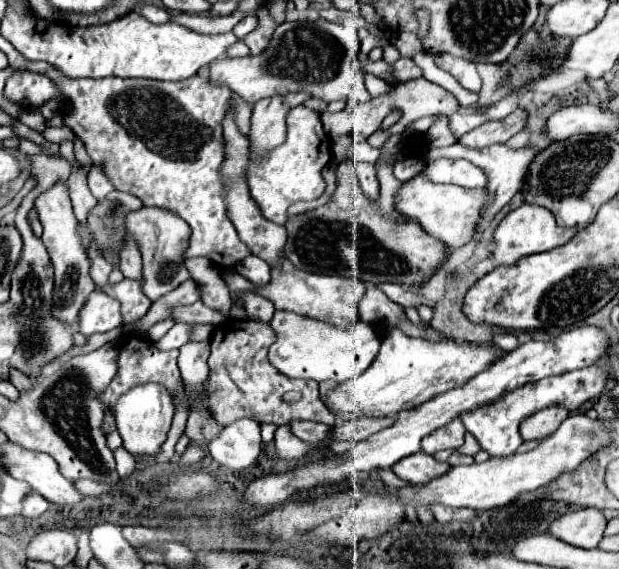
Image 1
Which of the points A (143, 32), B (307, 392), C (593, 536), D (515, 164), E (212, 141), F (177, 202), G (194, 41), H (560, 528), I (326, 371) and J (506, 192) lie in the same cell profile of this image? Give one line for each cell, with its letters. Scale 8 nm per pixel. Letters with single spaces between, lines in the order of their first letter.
A G
B
C H
D J
E F
I

